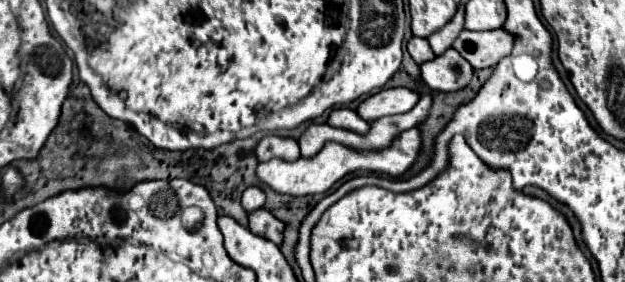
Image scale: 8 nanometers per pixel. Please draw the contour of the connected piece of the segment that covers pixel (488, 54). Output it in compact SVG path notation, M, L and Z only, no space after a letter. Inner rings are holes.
M503 29L495 31L467 31L453 41L453 49L473 65L473 69L495 67L503 57L507 57L513 49L513 35Z

